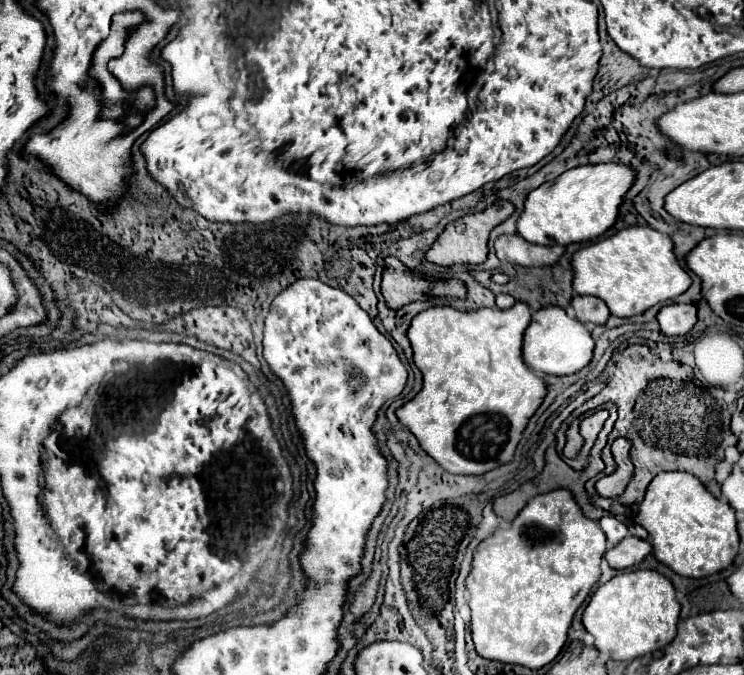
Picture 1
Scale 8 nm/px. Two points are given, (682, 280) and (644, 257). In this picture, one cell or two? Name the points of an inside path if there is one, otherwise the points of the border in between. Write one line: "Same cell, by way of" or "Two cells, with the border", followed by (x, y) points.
Same cell, by way of (680, 275), (668, 273)

